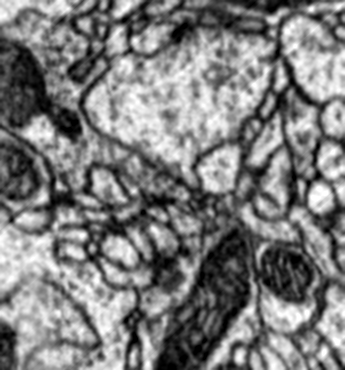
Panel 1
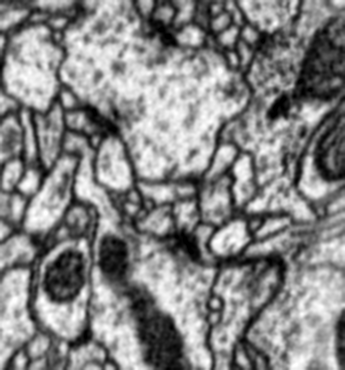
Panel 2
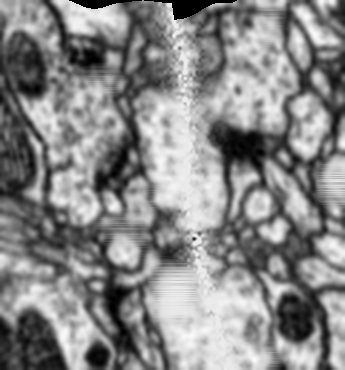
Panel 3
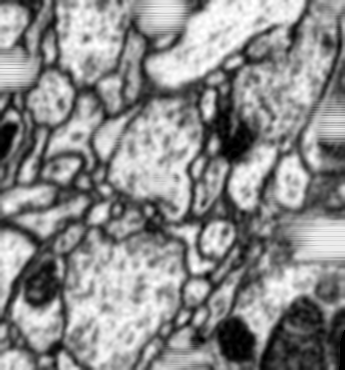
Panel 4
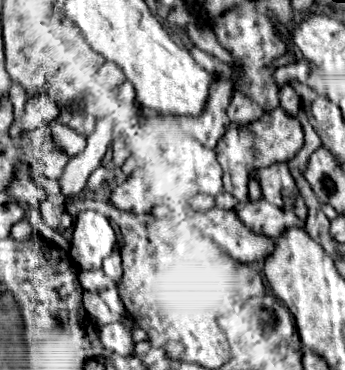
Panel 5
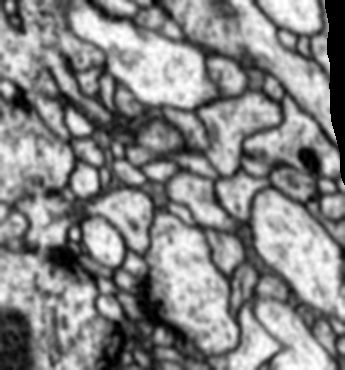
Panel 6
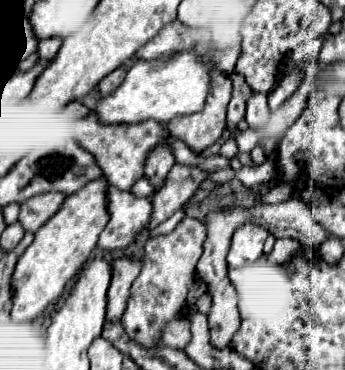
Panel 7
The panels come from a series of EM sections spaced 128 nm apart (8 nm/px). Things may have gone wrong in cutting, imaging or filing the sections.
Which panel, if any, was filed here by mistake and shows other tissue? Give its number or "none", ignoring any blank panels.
none

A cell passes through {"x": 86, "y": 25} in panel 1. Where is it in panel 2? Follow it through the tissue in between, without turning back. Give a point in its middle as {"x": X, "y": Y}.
{"x": 249, "y": 35}

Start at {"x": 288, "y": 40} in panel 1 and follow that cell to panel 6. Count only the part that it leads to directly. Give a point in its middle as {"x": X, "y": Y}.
{"x": 227, "y": 123}

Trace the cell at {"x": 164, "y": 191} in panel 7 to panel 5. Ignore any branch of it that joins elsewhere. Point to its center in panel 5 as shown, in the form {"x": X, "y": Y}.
{"x": 221, "y": 226}

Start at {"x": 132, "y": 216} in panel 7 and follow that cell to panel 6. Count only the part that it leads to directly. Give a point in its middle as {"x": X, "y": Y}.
{"x": 234, "y": 196}

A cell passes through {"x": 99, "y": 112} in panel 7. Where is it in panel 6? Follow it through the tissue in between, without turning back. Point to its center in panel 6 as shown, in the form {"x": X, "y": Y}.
{"x": 162, "y": 74}

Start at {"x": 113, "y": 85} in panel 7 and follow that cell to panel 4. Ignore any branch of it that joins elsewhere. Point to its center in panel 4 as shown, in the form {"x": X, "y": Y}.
{"x": 74, "y": 138}

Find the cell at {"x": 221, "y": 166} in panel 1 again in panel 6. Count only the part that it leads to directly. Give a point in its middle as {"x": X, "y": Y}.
{"x": 298, "y": 187}

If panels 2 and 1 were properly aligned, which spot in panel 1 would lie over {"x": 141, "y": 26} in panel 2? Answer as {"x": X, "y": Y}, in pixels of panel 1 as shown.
{"x": 199, "y": 34}

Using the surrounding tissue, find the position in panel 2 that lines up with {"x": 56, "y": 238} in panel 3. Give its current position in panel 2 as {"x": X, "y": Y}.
{"x": 303, "y": 223}

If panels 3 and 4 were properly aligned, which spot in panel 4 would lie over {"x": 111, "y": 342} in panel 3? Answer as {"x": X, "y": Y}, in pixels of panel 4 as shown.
{"x": 221, "y": 325}

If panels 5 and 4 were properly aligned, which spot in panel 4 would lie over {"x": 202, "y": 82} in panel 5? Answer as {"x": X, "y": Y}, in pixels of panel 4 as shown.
{"x": 134, "y": 72}

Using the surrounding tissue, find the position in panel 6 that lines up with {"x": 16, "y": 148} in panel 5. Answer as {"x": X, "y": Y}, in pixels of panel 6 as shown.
{"x": 12, "y": 157}

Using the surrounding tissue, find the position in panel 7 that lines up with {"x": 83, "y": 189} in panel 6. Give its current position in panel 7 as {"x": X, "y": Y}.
{"x": 265, "y": 189}

